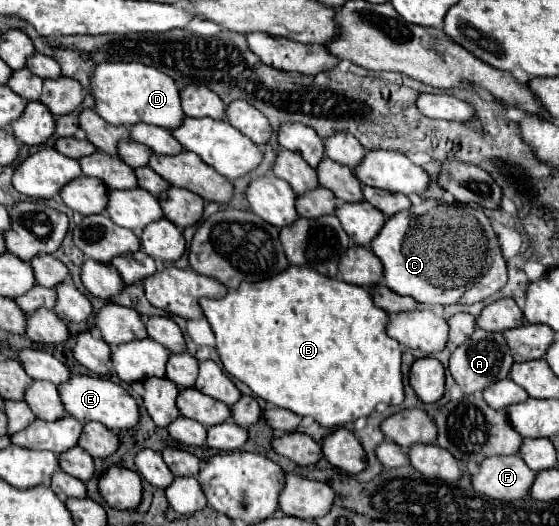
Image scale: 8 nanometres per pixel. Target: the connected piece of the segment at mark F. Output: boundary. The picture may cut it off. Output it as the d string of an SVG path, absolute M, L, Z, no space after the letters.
M518 454L494 456L484 458L478 472L472 474L472 488L488 498L516 500L528 494L534 476L536 472L532 472Z

